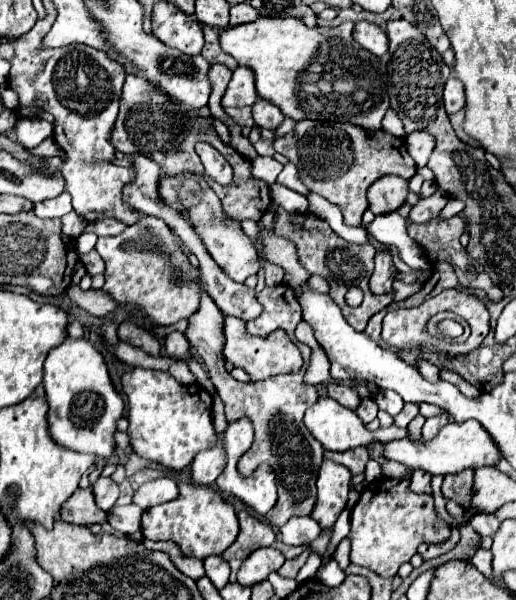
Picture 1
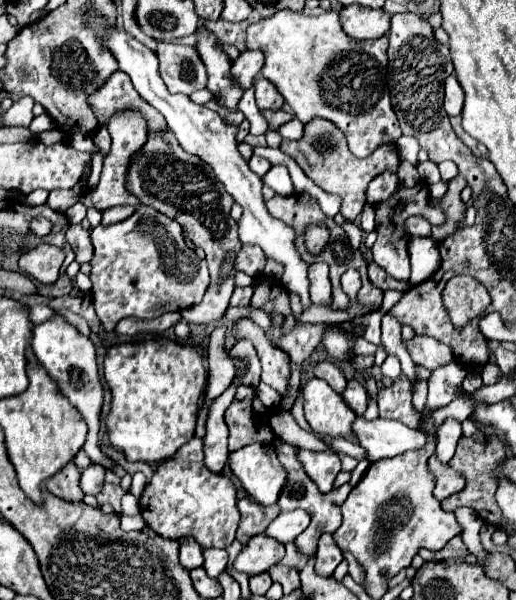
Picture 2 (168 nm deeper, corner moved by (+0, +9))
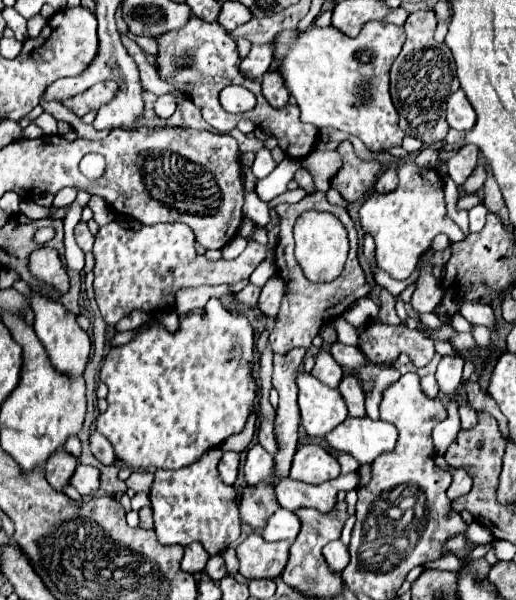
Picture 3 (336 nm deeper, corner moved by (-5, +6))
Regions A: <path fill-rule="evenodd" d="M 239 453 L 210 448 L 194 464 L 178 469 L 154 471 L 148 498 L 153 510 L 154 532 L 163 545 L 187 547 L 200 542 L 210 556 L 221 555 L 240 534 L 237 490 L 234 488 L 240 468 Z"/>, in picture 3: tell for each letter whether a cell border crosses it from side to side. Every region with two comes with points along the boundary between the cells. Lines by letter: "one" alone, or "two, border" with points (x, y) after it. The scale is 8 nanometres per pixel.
A: two, border (223, 451), (217, 462), (217, 471), (225, 483), (233, 485)

